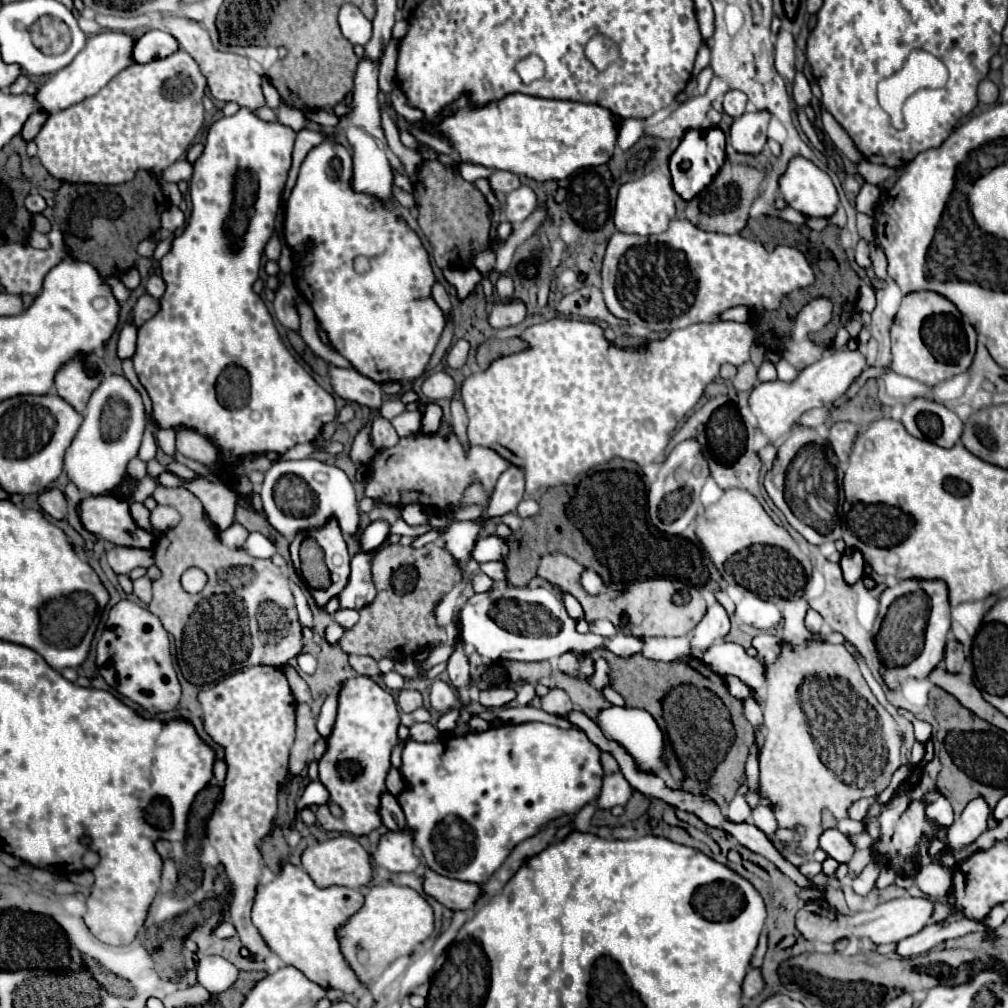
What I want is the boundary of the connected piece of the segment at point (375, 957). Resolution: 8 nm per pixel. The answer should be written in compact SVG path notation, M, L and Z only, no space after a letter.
M381 884L373 886L365 896L365 904L347 924L339 926L337 940L341 944L341 952L349 964L349 968L359 976L359 982L369 992L375 980L383 974L383 970L393 964L397 958L411 954L411 950L427 940L433 932L433 910L415 890L397 886L397 884Z

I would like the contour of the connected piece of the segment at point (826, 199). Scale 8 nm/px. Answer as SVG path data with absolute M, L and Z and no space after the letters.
M801 156L789 160L779 178L779 192L791 208L805 216L831 216L839 204L831 178Z

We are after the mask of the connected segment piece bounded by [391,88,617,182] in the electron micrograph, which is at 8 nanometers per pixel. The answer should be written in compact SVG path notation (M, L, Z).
M399 88L391 92L391 104L413 128L419 128L417 124L427 124L429 128L419 130L445 138L459 154L461 162L507 170L539 182L561 180L579 168L601 166L615 150L617 118L597 104L511 94L503 100L491 100L485 106L475 106L471 104L471 96L465 92L439 112L437 122L429 122L419 108L411 108Z

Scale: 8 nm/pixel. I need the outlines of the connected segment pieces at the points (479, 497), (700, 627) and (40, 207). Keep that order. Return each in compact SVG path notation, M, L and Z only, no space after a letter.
M471 484L465 492L465 500L463 500L463 506L465 504L483 504L487 508L487 496L483 492L483 488L479 484Z
M721 604L709 606L703 620L691 632L691 656L703 658L703 652L717 640L723 640L729 632L729 618Z
M31 194L31 196L27 196L25 206L27 206L27 210L31 214L37 214L37 212L43 212L45 210L45 200L39 194Z

